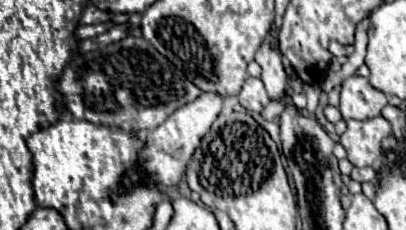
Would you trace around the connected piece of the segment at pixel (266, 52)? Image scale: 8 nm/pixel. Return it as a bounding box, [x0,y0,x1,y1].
[256,26,286,100]

